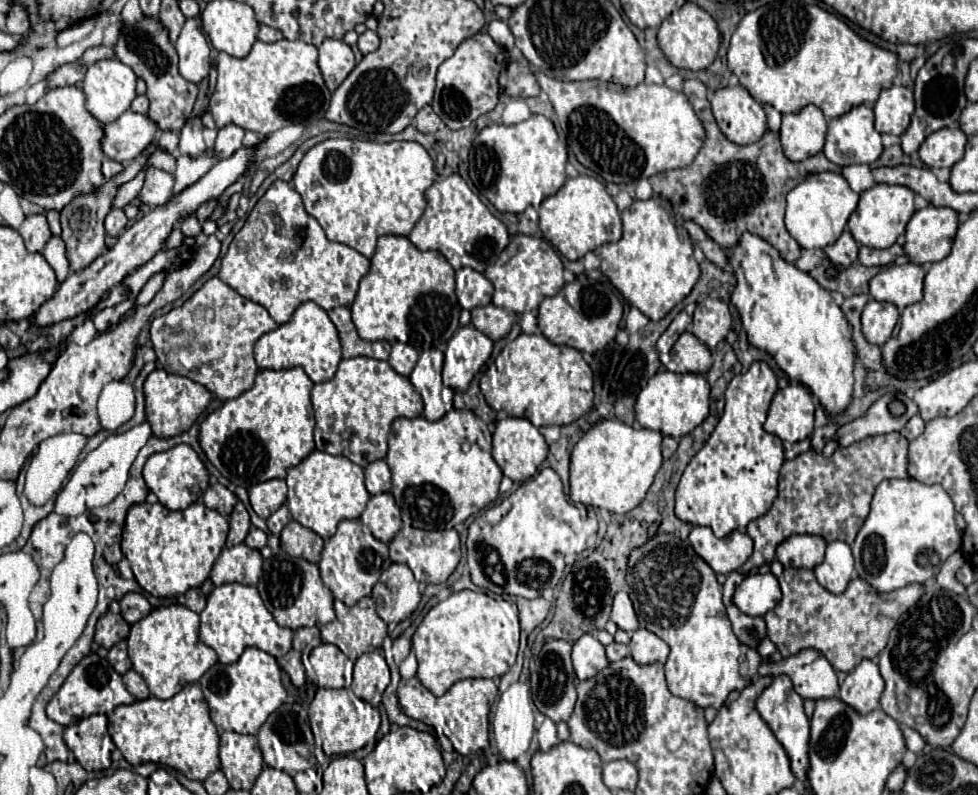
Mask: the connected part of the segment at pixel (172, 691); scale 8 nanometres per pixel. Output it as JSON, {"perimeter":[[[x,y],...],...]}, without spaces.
{"perimeter":[[[181,604],[155,608],[149,616],[133,624],[127,645],[133,670],[143,676],[151,694],[161,700],[175,696],[185,684],[197,682],[217,662],[215,650],[199,642],[199,614]]]}

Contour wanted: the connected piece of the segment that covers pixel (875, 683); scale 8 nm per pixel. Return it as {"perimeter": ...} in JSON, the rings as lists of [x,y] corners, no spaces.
{"perimeter":[[[863,660],[853,672],[847,674],[841,684],[839,700],[849,704],[857,714],[869,714],[879,708],[879,696],[883,692],[883,678],[877,664]]]}

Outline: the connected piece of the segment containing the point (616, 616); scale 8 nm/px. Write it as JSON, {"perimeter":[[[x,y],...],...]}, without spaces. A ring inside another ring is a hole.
{"perimeter":[[[619,592],[619,594],[615,596],[611,620],[613,620],[621,630],[625,630],[625,632],[629,632],[629,634],[639,628],[637,614],[635,614],[635,610],[633,610],[633,604],[631,604],[627,592]]]}

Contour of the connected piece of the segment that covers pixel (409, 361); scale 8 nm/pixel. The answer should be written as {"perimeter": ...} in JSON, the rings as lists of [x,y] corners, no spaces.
{"perimeter":[[[395,342],[391,348],[391,356],[389,356],[389,364],[393,366],[393,370],[401,376],[409,376],[409,372],[413,370],[413,364],[417,362],[417,350],[409,344],[401,344]]]}

